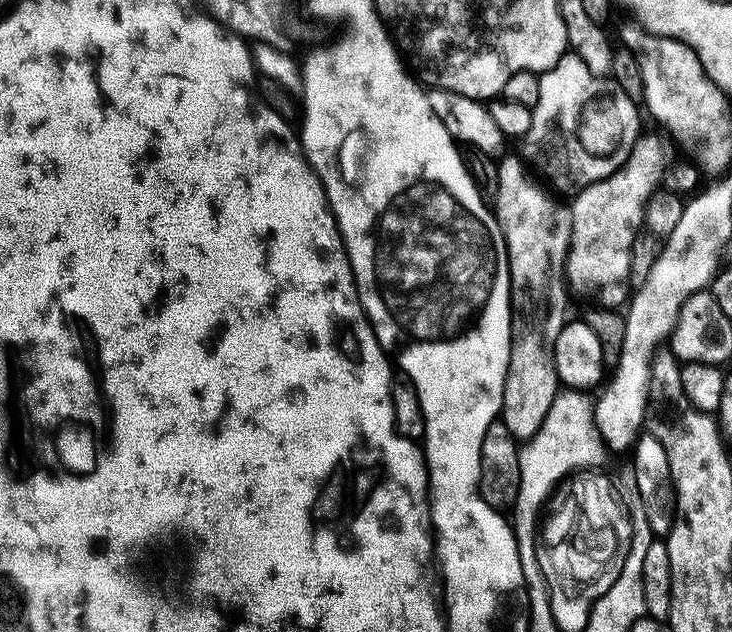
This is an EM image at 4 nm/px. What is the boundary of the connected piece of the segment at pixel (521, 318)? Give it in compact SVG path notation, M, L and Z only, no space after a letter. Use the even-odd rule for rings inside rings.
M501 157L497 168L499 190L494 199L494 211L508 247L514 313L502 423L517 442L527 442L538 434L546 422L546 414L550 414L550 406L554 406L556 393L562 388L556 373L554 346L558 342L558 334L562 334L564 325L570 319L570 284L566 279L566 269L568 248L572 245L572 209L567 203L559 204L547 187L539 188L518 157Z

